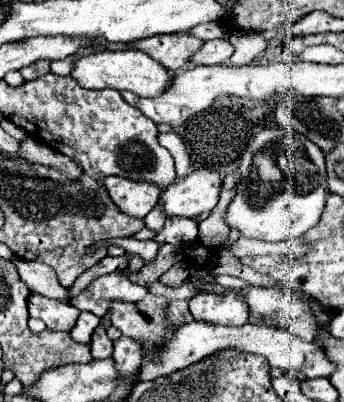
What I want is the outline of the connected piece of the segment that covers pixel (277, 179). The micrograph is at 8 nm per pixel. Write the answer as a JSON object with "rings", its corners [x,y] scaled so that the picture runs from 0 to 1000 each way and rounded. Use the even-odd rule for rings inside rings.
{"rings":[[[814,313],[767,318],[703,388],[692,478],[657,527],[657,557],[692,567],[715,592],[773,602],[872,592],[924,557],[942,527],[948,478],[942,378],[930,378],[895,343],[872,338],[872,328]]]}

